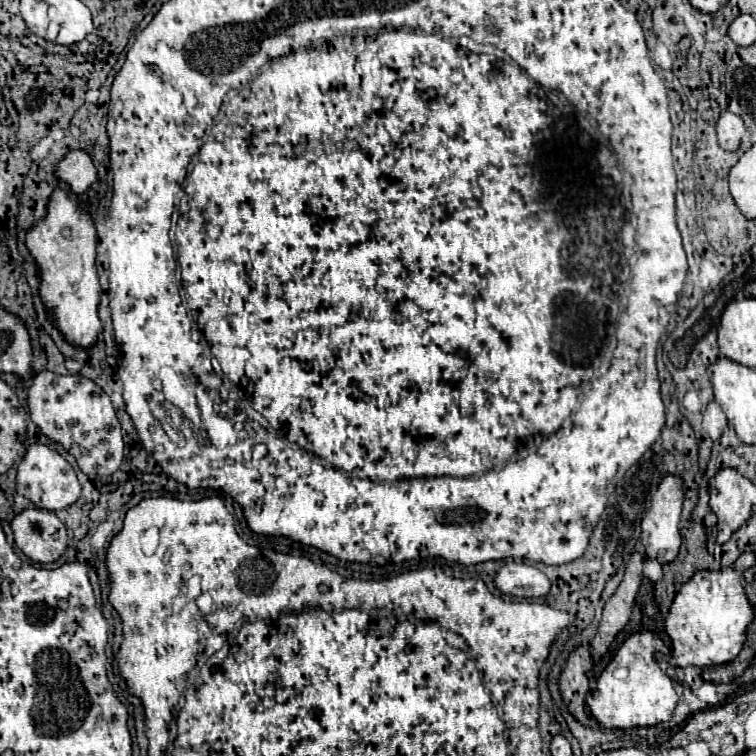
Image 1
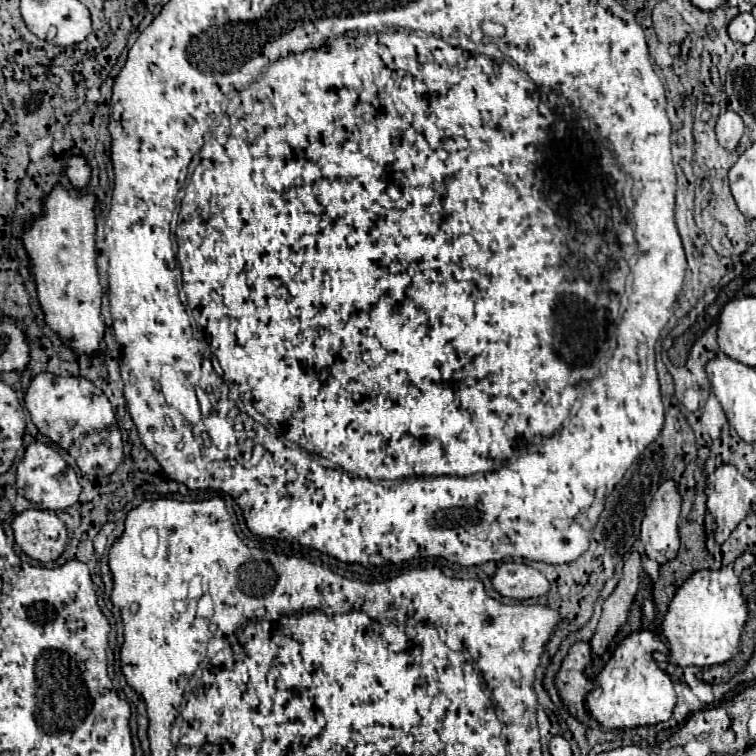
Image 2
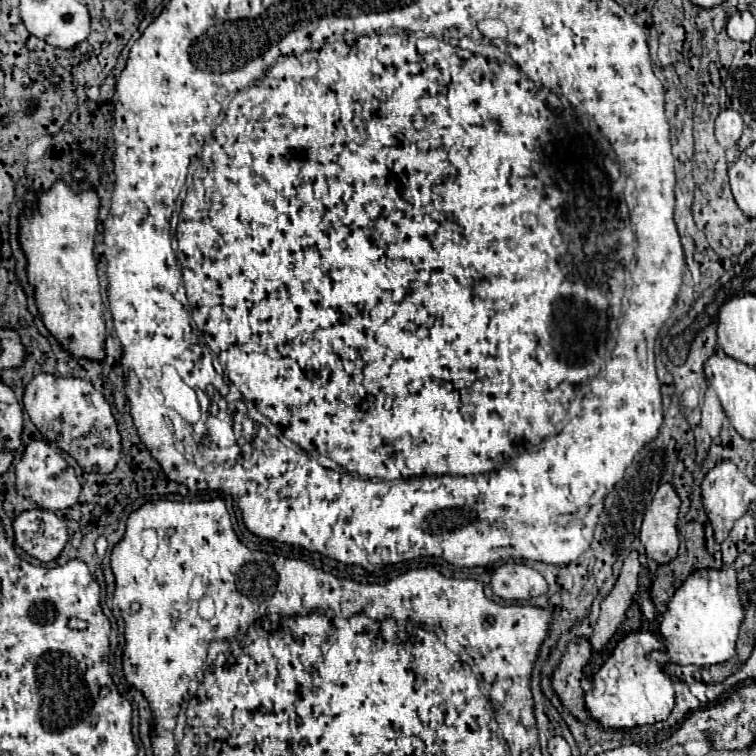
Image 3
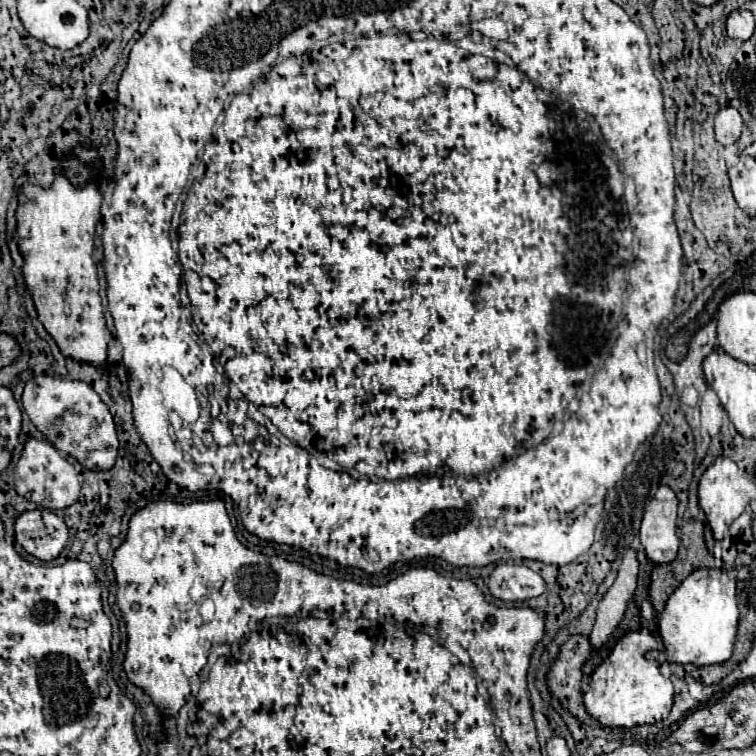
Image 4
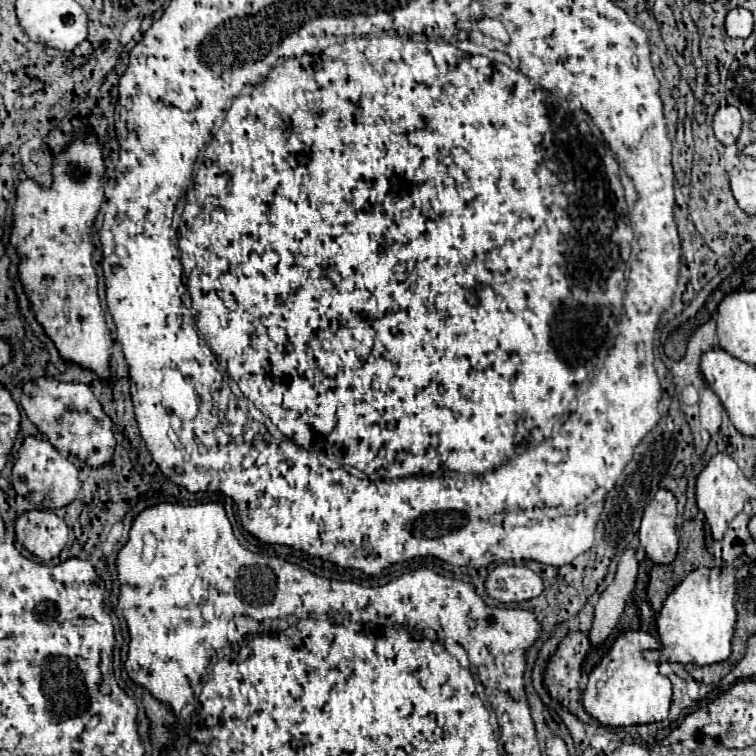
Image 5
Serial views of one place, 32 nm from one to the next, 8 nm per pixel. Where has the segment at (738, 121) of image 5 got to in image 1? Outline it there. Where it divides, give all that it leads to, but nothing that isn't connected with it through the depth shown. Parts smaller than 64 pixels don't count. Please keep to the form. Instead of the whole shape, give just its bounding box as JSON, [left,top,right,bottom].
[718,112,746,150]

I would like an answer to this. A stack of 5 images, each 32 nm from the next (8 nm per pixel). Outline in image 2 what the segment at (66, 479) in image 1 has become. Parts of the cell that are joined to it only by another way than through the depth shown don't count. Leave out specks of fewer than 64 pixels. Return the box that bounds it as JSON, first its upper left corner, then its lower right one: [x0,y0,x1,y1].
[16,442,80,510]

